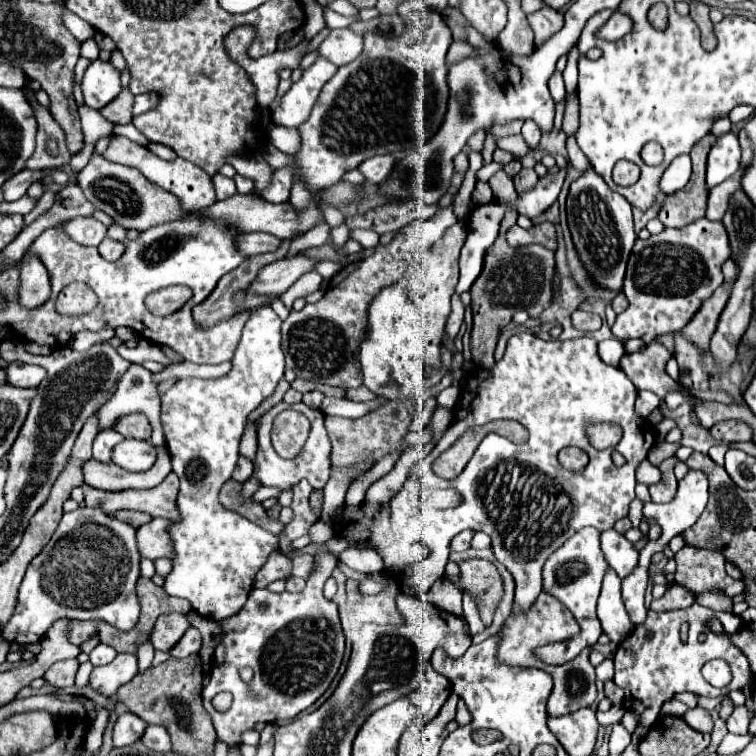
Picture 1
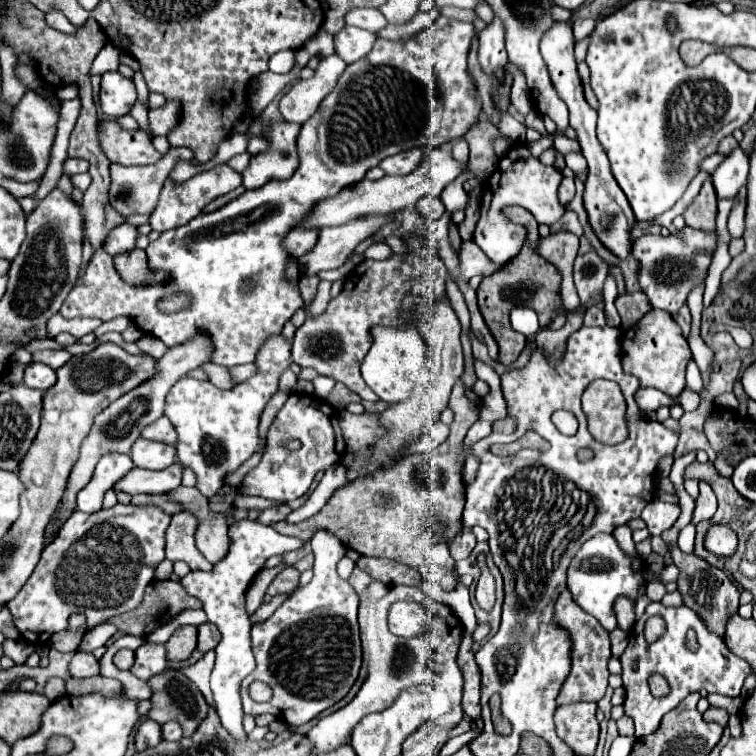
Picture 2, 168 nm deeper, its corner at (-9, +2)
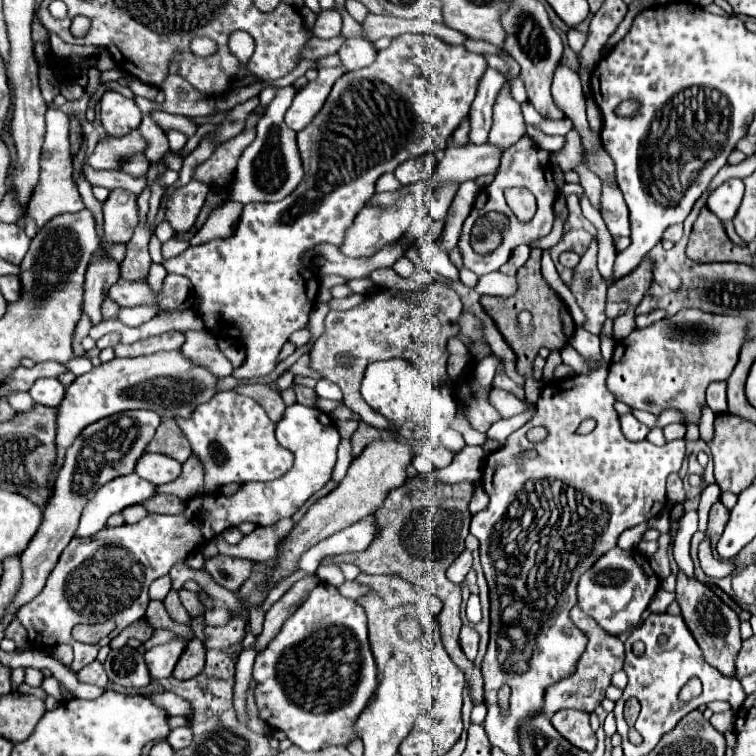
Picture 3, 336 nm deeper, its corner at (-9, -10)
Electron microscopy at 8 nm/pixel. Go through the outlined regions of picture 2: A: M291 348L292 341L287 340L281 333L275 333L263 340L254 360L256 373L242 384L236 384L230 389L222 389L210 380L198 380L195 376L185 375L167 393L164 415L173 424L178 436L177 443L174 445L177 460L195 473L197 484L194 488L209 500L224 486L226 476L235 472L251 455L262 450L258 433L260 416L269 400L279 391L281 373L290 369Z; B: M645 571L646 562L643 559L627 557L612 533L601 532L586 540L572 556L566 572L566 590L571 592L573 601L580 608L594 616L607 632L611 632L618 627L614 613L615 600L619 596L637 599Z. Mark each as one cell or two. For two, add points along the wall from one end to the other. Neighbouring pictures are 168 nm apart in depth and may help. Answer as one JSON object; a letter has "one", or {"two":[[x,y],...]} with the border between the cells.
{"A":"one","B":"one"}

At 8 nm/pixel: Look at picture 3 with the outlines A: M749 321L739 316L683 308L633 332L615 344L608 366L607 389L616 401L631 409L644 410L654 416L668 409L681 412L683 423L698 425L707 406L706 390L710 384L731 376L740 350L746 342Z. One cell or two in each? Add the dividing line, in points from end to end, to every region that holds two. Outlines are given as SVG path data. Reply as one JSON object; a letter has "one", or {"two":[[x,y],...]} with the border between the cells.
{"A":"one"}

